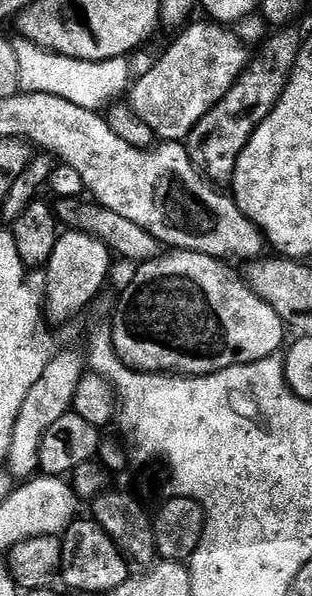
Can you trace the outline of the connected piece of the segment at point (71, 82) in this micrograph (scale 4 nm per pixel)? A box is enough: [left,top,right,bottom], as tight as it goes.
[19,49,133,112]

